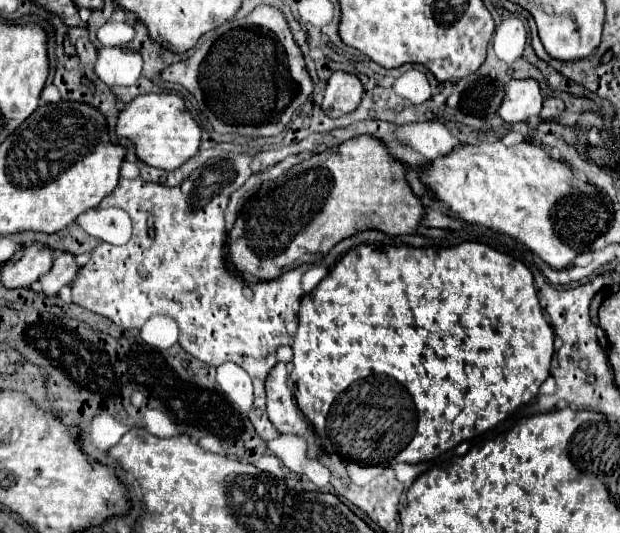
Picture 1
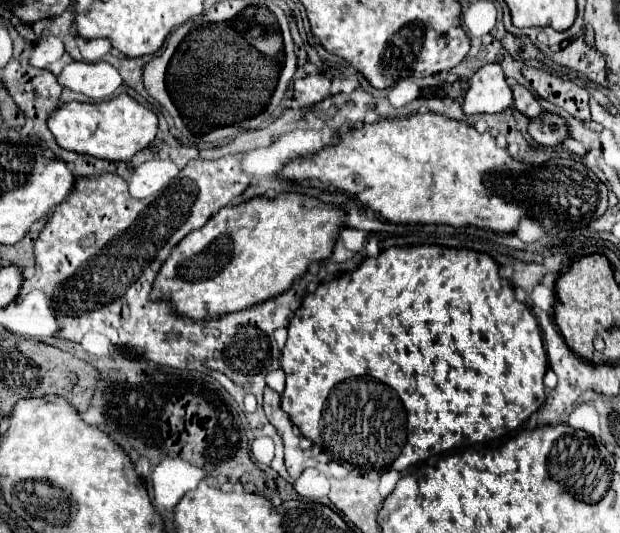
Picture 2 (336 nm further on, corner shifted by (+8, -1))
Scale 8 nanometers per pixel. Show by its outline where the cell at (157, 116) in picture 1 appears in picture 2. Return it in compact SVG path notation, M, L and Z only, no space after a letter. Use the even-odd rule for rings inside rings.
M119 94L117 98L101 104L69 102L61 106L49 118L49 130L57 138L57 144L65 150L105 160L131 160L137 152L141 152L155 140L159 130L159 118L155 112L151 112L131 96Z

